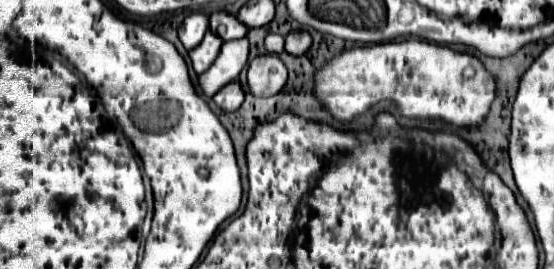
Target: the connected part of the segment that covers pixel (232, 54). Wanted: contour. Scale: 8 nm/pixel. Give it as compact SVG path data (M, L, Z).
M246 38L224 42L212 68L200 74L200 88L204 96L212 98L226 82L236 80L242 68L246 66L246 60L248 60L248 40Z

